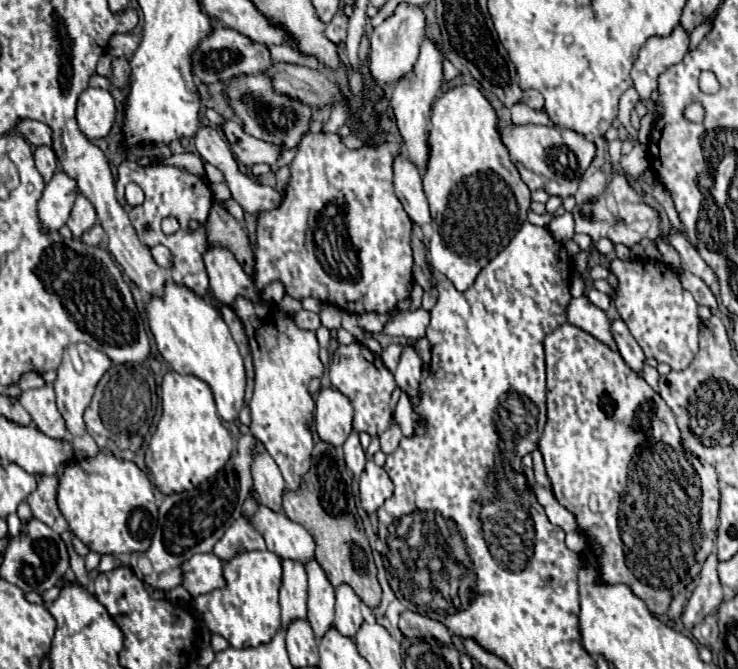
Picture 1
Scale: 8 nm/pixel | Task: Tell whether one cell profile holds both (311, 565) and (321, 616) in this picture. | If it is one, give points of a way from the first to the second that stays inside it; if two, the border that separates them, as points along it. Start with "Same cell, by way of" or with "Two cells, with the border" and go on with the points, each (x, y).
Same cell, by way of (316, 591)

